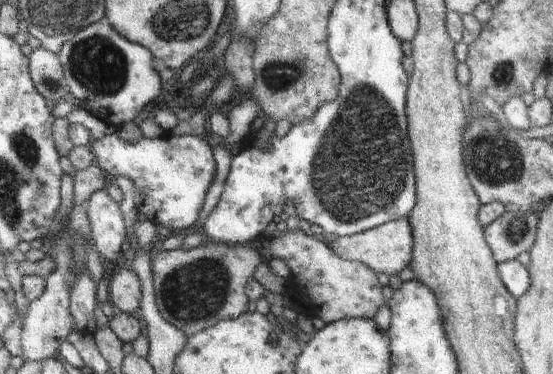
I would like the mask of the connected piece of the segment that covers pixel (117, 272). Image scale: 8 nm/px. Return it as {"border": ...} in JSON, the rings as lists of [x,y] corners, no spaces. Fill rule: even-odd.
{"border":[[[119,265],[113,268],[108,294],[109,301],[117,312],[134,314],[141,308],[140,276],[130,267]]]}

